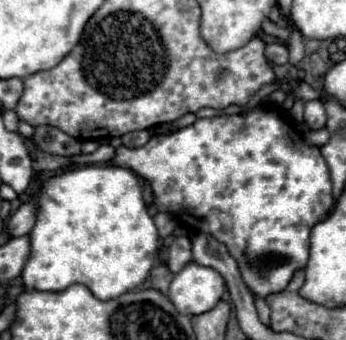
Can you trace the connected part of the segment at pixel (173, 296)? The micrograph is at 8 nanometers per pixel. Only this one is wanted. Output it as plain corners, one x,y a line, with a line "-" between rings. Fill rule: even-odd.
189,262
177,272
169,286
169,300
181,314
203,314
211,310
225,292
225,280
213,268

